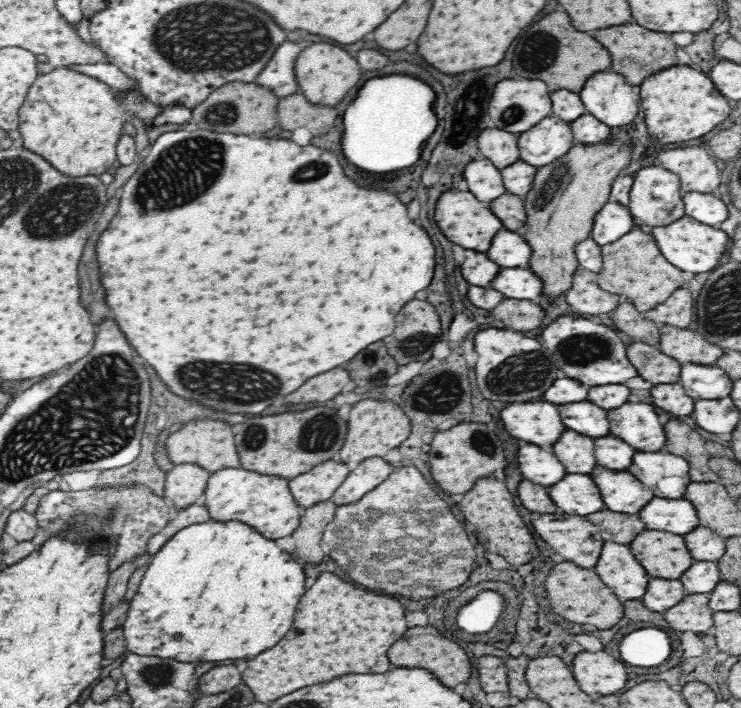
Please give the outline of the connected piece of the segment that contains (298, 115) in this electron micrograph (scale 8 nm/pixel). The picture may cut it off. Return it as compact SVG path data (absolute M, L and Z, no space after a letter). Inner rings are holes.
M300 92L281 98L277 106L278 126L283 130L294 131L307 128L314 137L322 136L334 126L336 110L334 107L314 107Z

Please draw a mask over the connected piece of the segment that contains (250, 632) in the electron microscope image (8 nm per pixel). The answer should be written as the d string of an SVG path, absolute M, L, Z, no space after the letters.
M208 519L200 524L188 525L188 528L183 528L168 540L148 563L148 570L144 573L138 591L129 604L129 611L122 626L127 650L140 656L158 656L158 658L187 663L219 663L221 660L236 660L248 658L248 656L253 658L268 648L274 648L284 638L284 634L290 630L290 626L294 622L296 606L306 592L304 580L306 580L306 576L304 576L304 570L300 568L300 562L296 561L286 550L278 548L273 540L262 537L252 527L248 527L240 521L212 521L212 519Z

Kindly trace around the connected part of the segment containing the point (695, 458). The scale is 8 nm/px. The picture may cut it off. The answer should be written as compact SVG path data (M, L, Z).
M670 420L664 424L666 450L684 456L690 466L689 478L693 482L718 482L718 472L708 468L710 454L706 452L704 439L696 430L680 420Z

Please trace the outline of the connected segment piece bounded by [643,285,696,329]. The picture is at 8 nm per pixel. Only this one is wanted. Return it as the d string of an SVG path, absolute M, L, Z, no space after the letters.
M680 286L662 304L648 309L643 315L659 325L668 324L688 329L692 322L695 302L694 298L690 296L688 286Z

